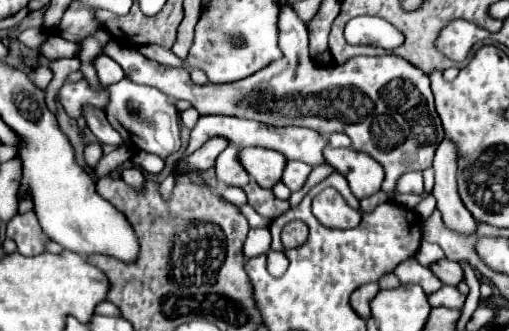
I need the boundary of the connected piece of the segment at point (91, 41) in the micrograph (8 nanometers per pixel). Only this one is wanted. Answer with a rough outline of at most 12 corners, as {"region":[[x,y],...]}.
{"region":[[105,29],[79,41],[79,71],[93,87],[99,87],[95,57],[109,41]]}

